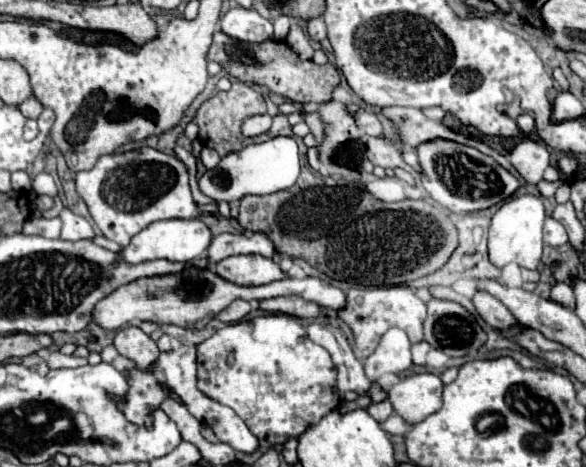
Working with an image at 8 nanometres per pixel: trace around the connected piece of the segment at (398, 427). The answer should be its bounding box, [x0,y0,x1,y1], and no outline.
[380,414,408,436]

